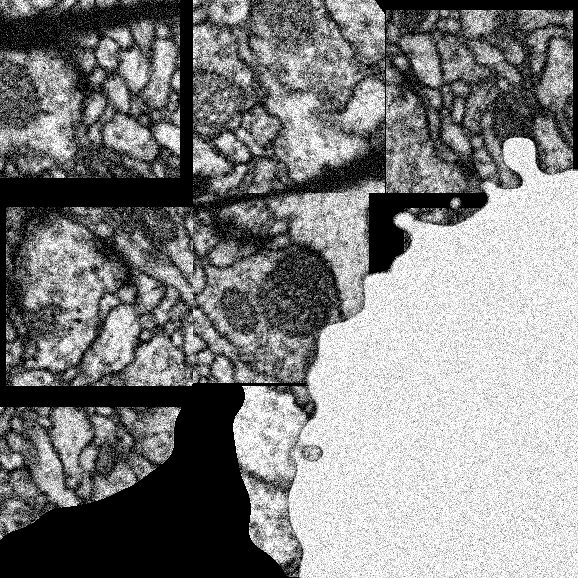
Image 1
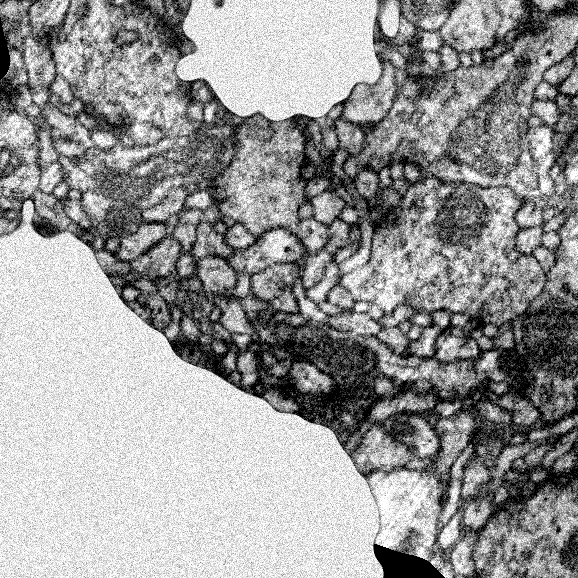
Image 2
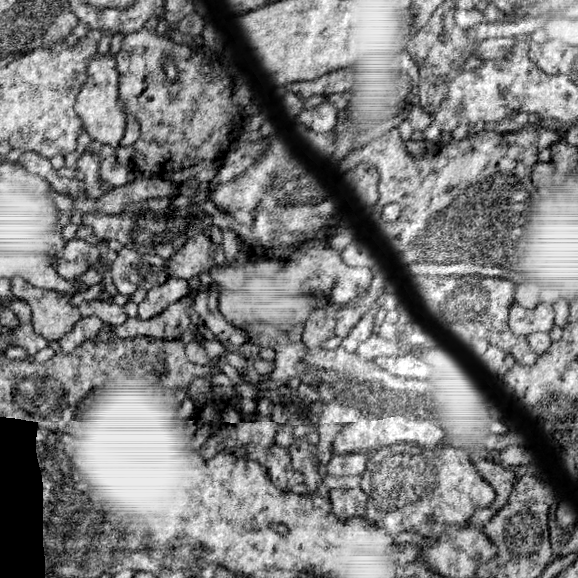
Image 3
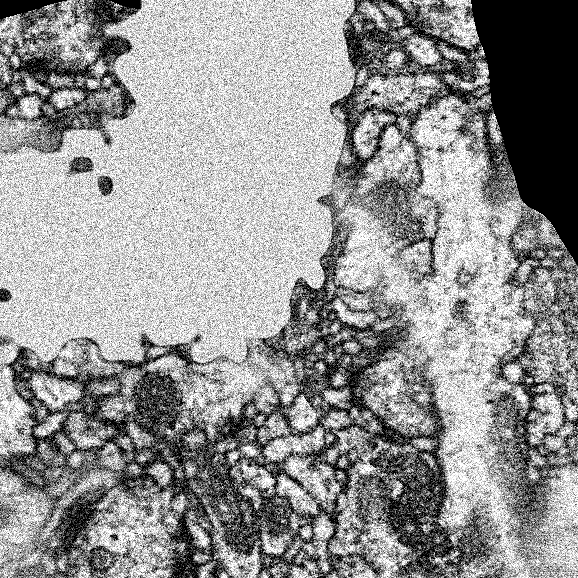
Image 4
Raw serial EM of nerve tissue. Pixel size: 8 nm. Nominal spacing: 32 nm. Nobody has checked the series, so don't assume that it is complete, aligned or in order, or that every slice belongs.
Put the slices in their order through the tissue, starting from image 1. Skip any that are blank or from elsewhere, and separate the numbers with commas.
1, 3, 4, 2

